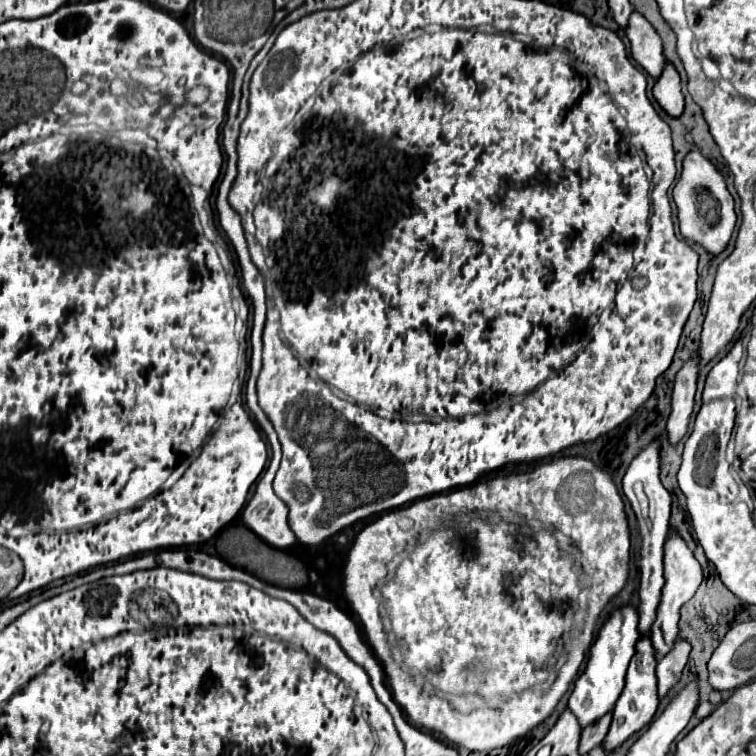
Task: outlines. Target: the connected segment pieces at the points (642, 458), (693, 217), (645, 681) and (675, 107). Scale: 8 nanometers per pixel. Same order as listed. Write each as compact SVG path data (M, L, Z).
M651 442L629 466L625 478L623 478L623 492L637 516L639 522L639 532L643 538L641 546L641 558L639 558L639 568L641 568L641 586L639 586L639 634L649 636L651 626L657 616L657 608L661 602L661 590L663 590L663 544L667 540L669 532L669 514L671 514L671 494L663 488L659 480L659 442Z
M693 150L687 154L687 158L683 162L683 174L673 188L673 200L677 204L681 236L689 244L699 244L711 256L719 256L727 248L735 222L737 222L735 202L727 190L723 176L715 170L715 166L699 150Z
M639 640L637 642L637 652L631 658L629 670L627 670L627 678L625 678L625 688L615 704L613 710L613 722L609 728L609 734L605 736L605 740L601 742L601 748L609 754L613 750L617 750L629 736L637 734L641 728L645 728L659 706L659 698L657 698L657 678L655 678L655 658L653 658L653 648L651 648L651 640Z
M667 64L663 76L655 82L653 88L653 96L659 102L659 106L671 116L671 118L679 118L683 114L685 108L685 98L681 92L681 80L677 70L673 68L673 64Z

